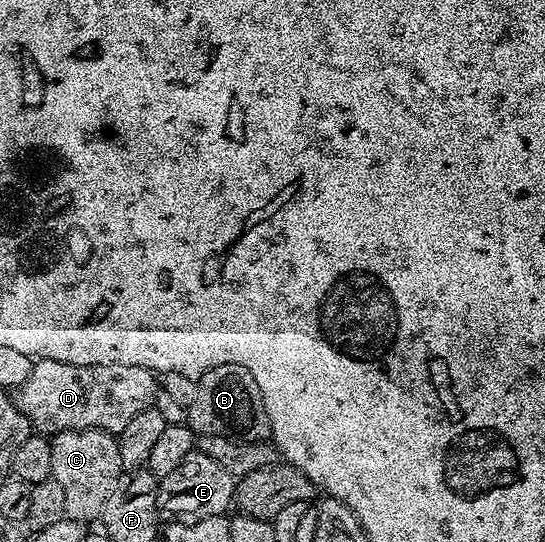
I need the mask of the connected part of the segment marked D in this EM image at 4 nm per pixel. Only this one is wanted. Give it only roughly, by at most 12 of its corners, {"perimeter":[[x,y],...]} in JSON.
{"perimeter":[[37,359],[16,401],[39,435],[117,435],[154,371]]}

